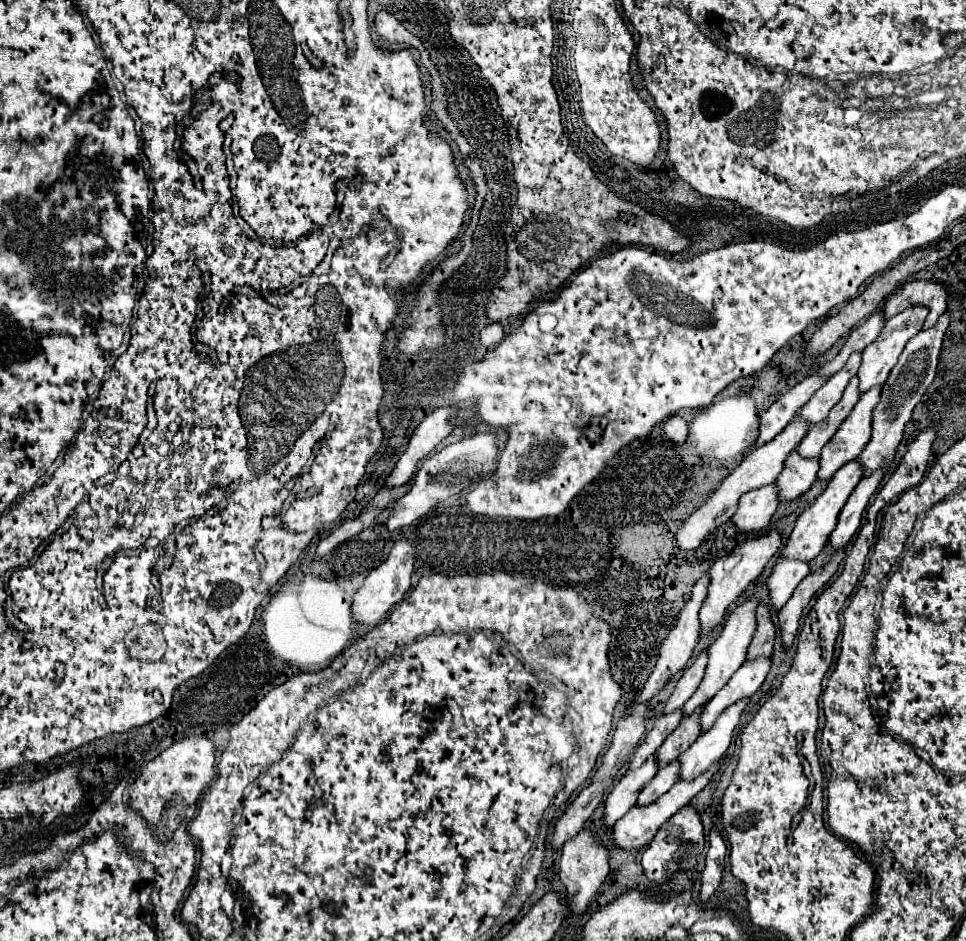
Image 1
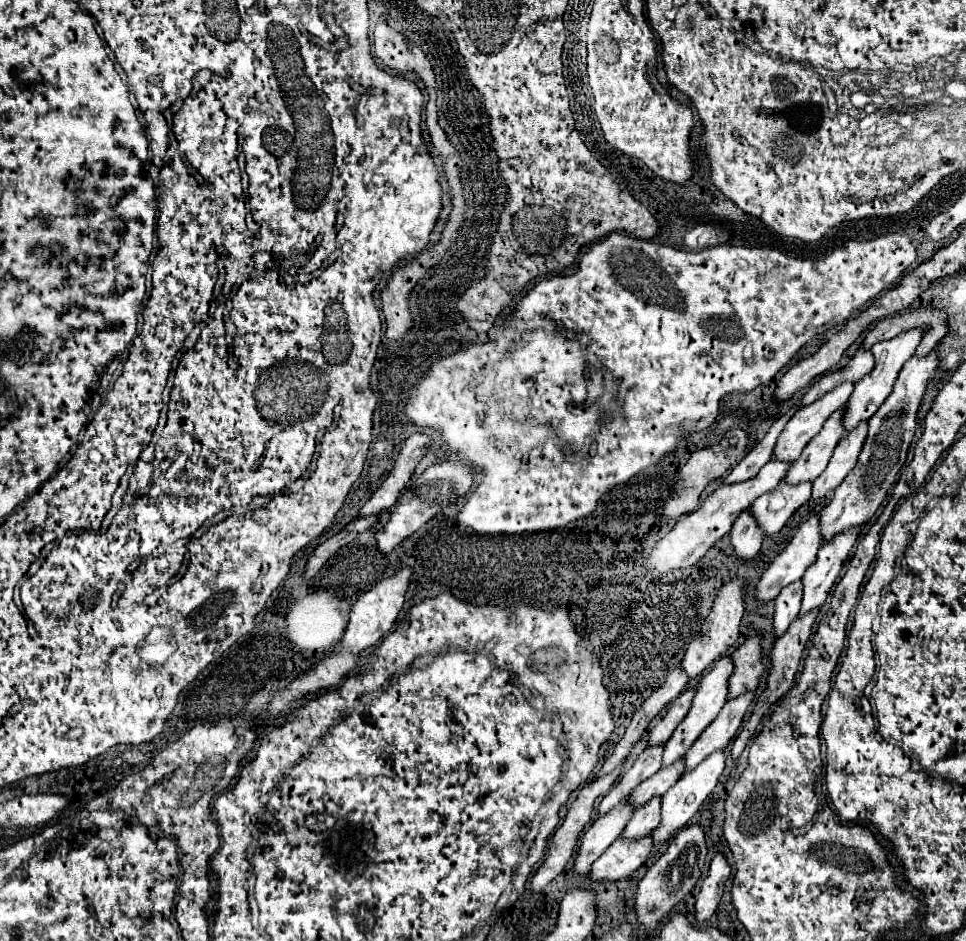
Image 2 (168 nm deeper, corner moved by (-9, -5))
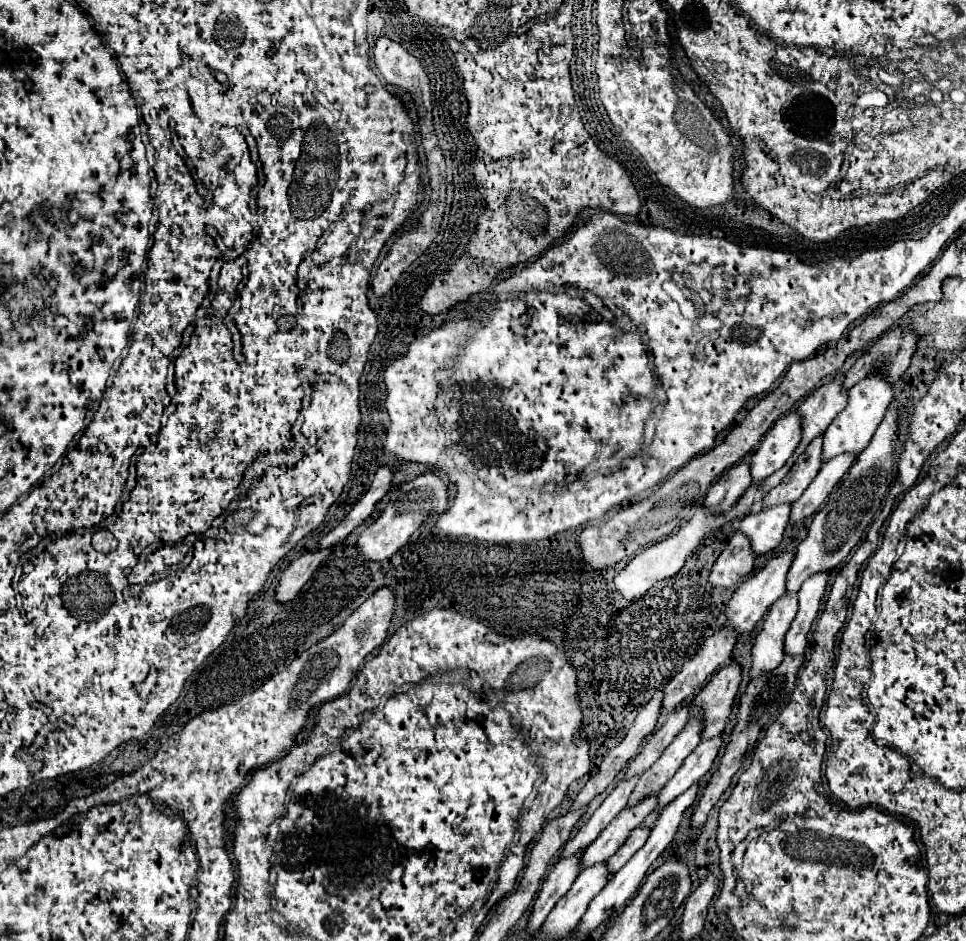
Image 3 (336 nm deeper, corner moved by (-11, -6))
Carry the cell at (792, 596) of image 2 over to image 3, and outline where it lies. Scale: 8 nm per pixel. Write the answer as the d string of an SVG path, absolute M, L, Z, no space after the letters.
M786 592L772 604L762 632L756 636L752 646L752 678L760 676L760 672L774 670L784 658L784 634L796 616L796 608L798 600L794 592Z

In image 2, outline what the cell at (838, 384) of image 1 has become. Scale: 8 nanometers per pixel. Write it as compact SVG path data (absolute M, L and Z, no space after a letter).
M842 383L834 391L826 393L822 399L814 401L812 405L800 407L796 415L790 417L786 427L782 429L782 435L774 445L774 459L784 463L794 463L800 457L802 449L808 445L808 441L822 429L826 417L838 411L848 401L852 389L854 385Z

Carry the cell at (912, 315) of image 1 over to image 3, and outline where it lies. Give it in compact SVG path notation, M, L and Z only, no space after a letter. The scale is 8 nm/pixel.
M872 368L872 372L868 372L868 376L864 380L860 380L856 386L852 386L848 390L848 406L828 426L828 430L824 434L824 446L822 446L824 460L834 458L844 452L860 454L862 448L870 442L880 420L884 418L884 412L886 412L888 404L892 402L892 398L894 398L894 386L884 378L884 372L874 372L874 368Z

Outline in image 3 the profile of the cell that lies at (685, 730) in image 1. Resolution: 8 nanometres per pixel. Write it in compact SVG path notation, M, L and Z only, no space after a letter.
M650 794L634 806L624 806L620 814L604 828L604 832L586 848L582 856L582 866L592 866L606 862L628 838L628 834L658 806L658 796Z

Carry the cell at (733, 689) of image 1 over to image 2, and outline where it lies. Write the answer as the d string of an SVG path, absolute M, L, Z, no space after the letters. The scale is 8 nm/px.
M750 691L750 693L740 695L740 697L736 697L736 699L732 699L732 701L728 701L724 705L724 709L714 719L714 723L702 731L702 735L696 739L696 743L686 753L686 757L684 757L684 761L686 761L684 773L692 771L708 755L712 755L714 751L724 749L734 739L752 697L754 697L754 693Z

